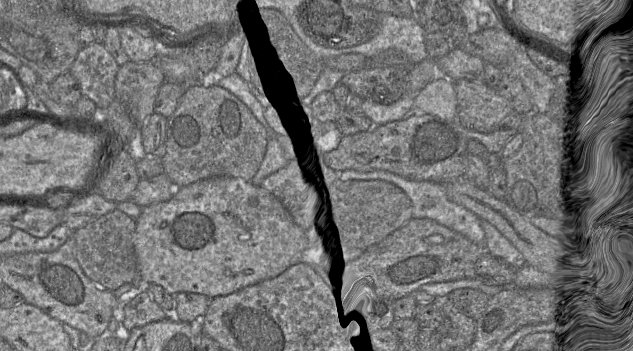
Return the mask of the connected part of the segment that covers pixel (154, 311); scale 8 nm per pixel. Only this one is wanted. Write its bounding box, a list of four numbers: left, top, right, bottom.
[122,291,169,331]

